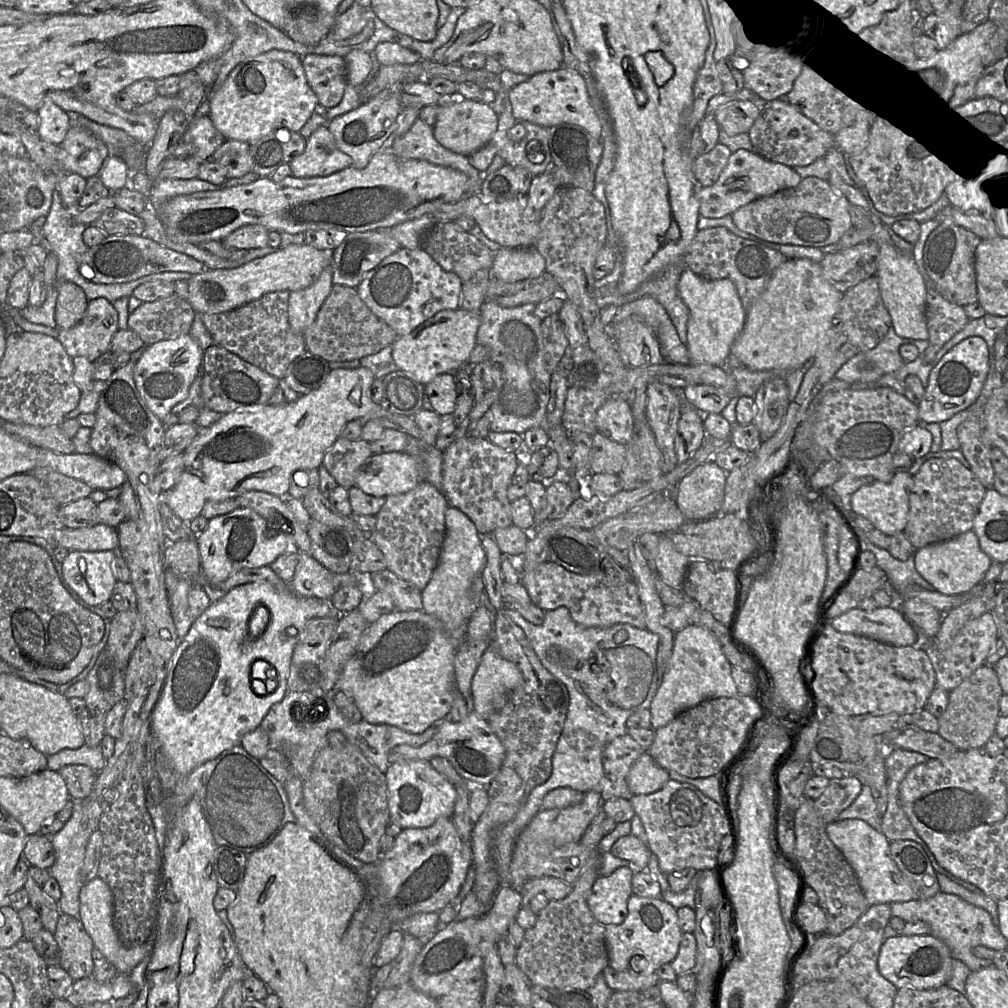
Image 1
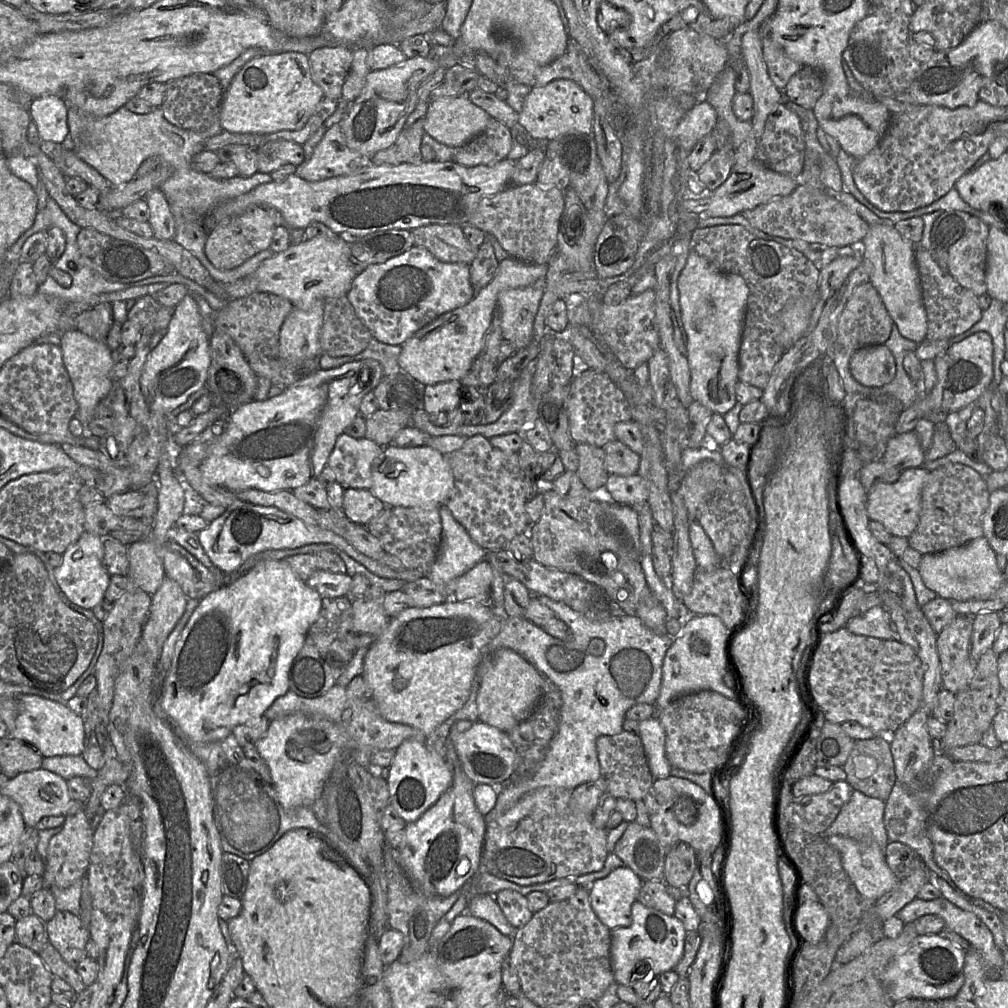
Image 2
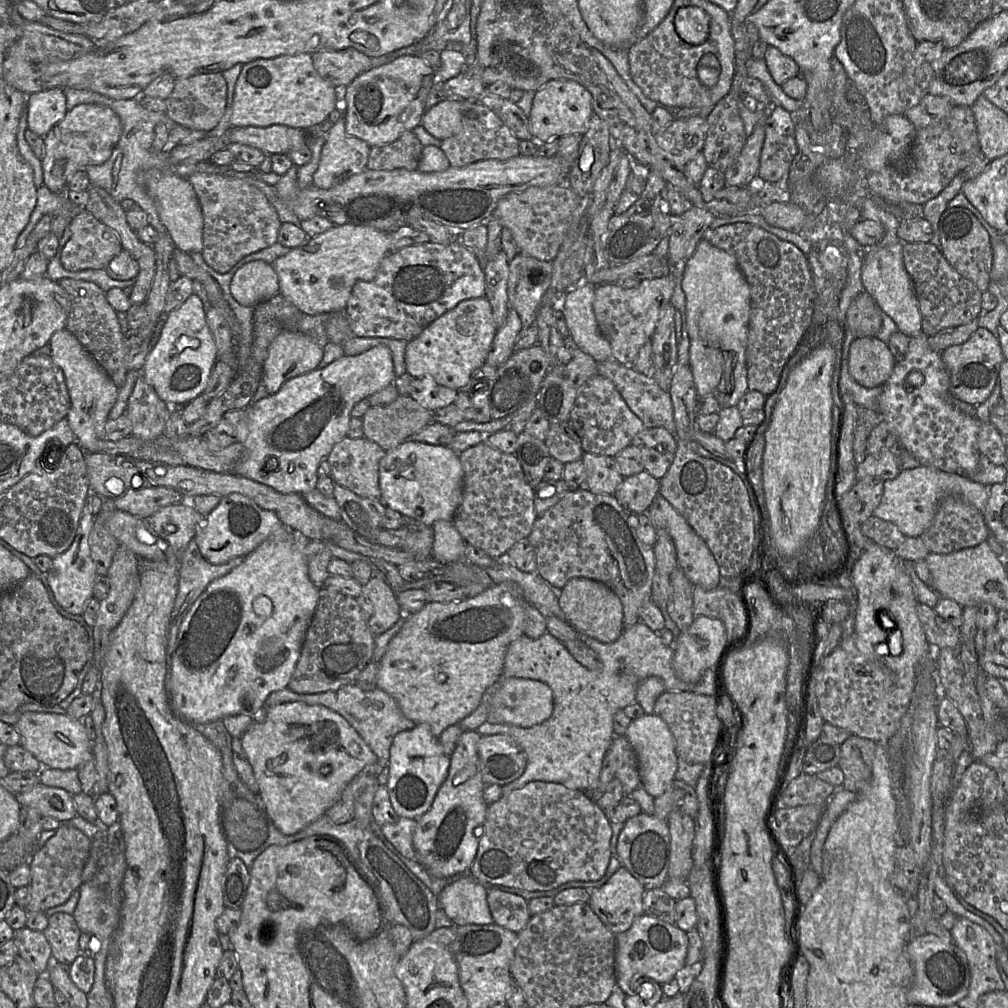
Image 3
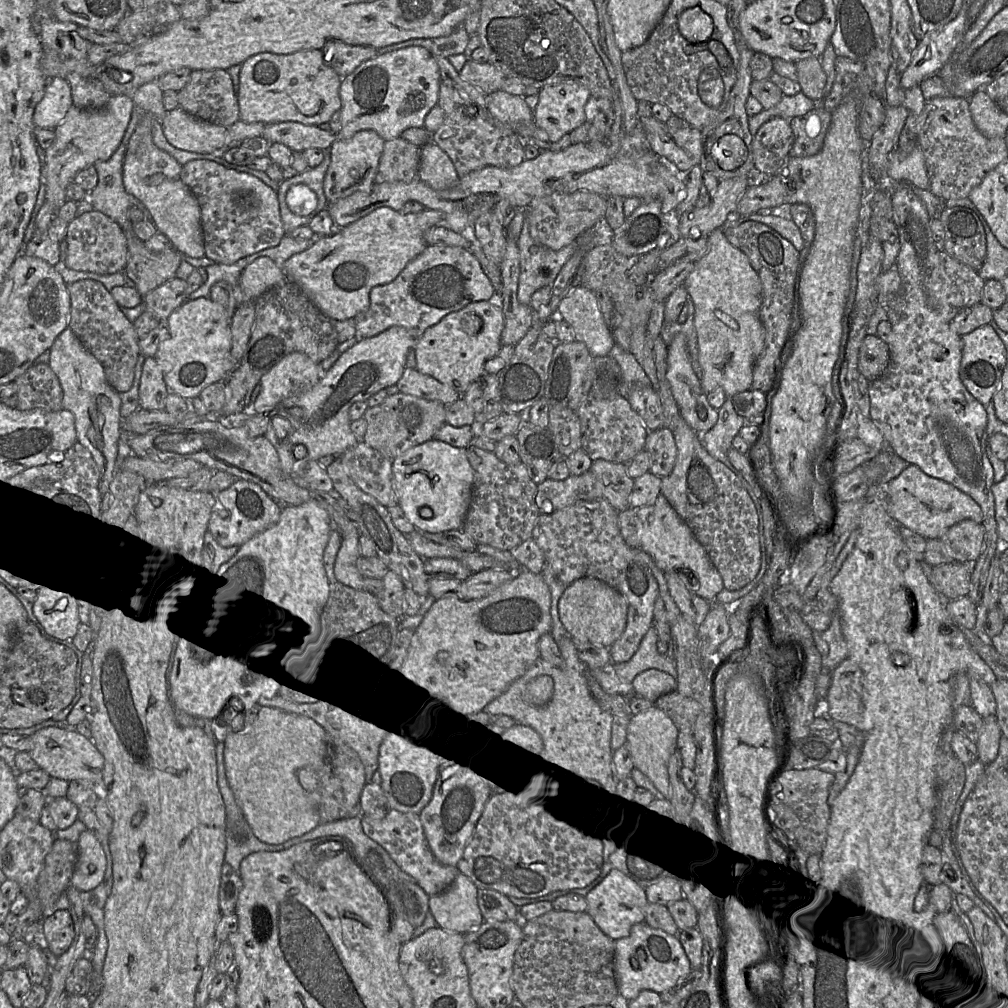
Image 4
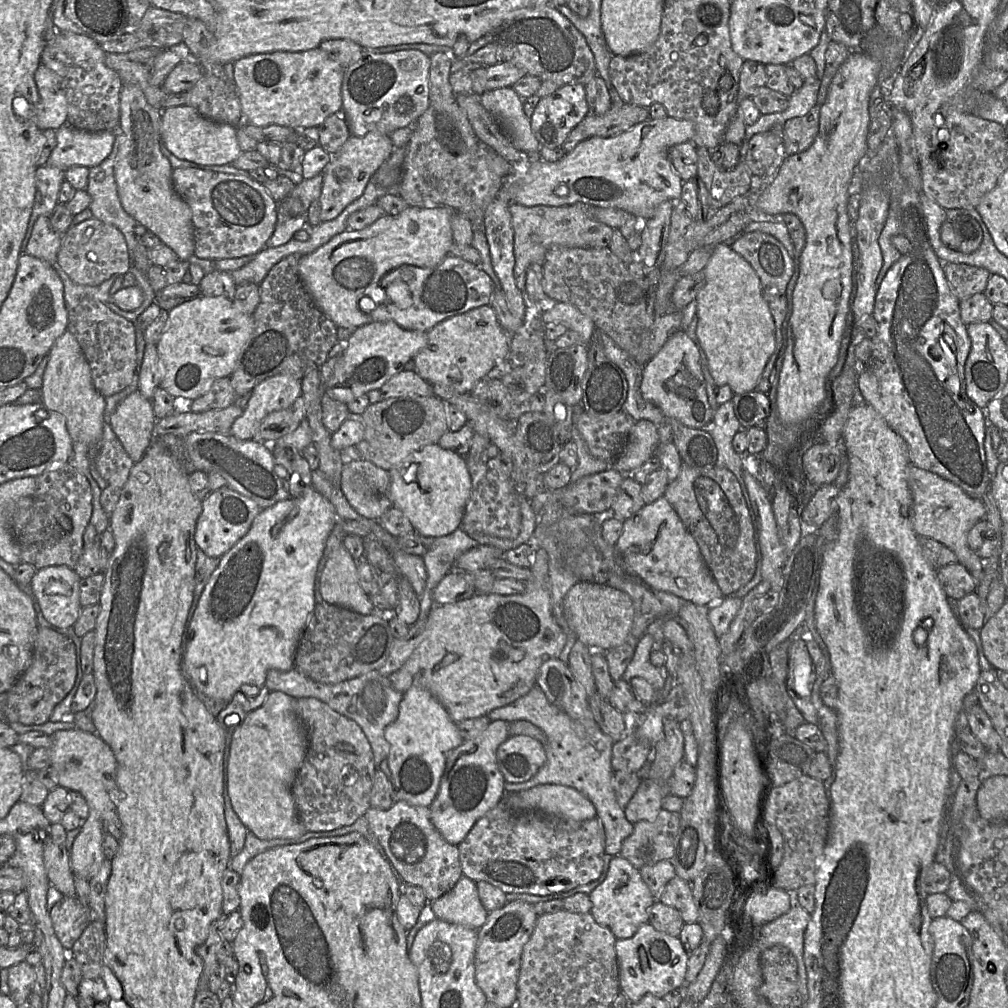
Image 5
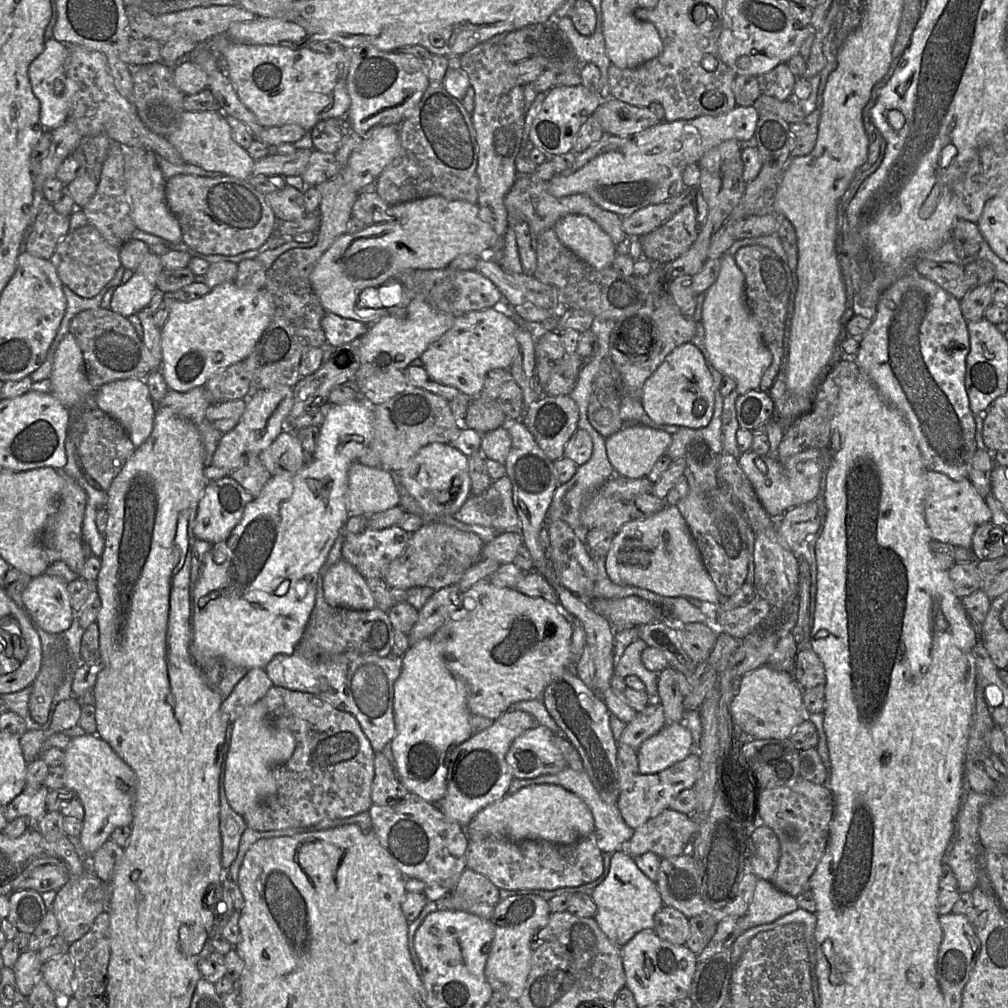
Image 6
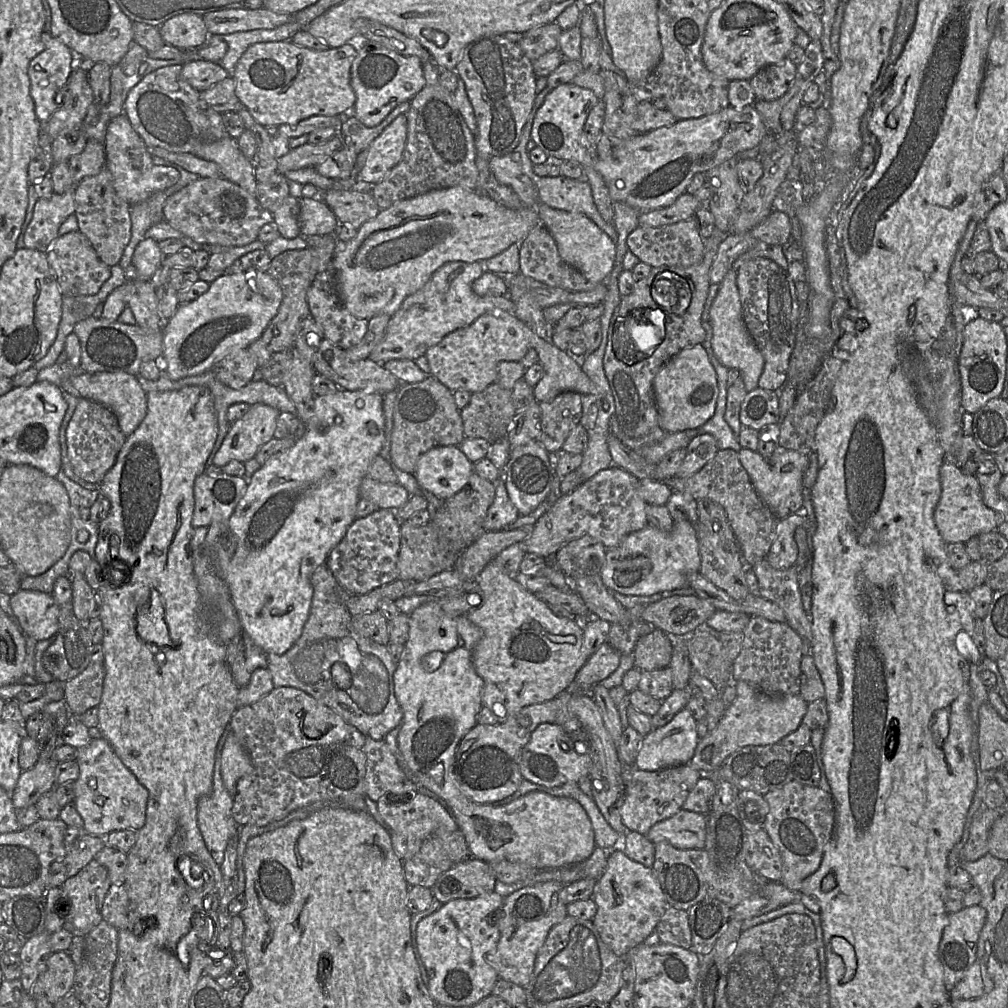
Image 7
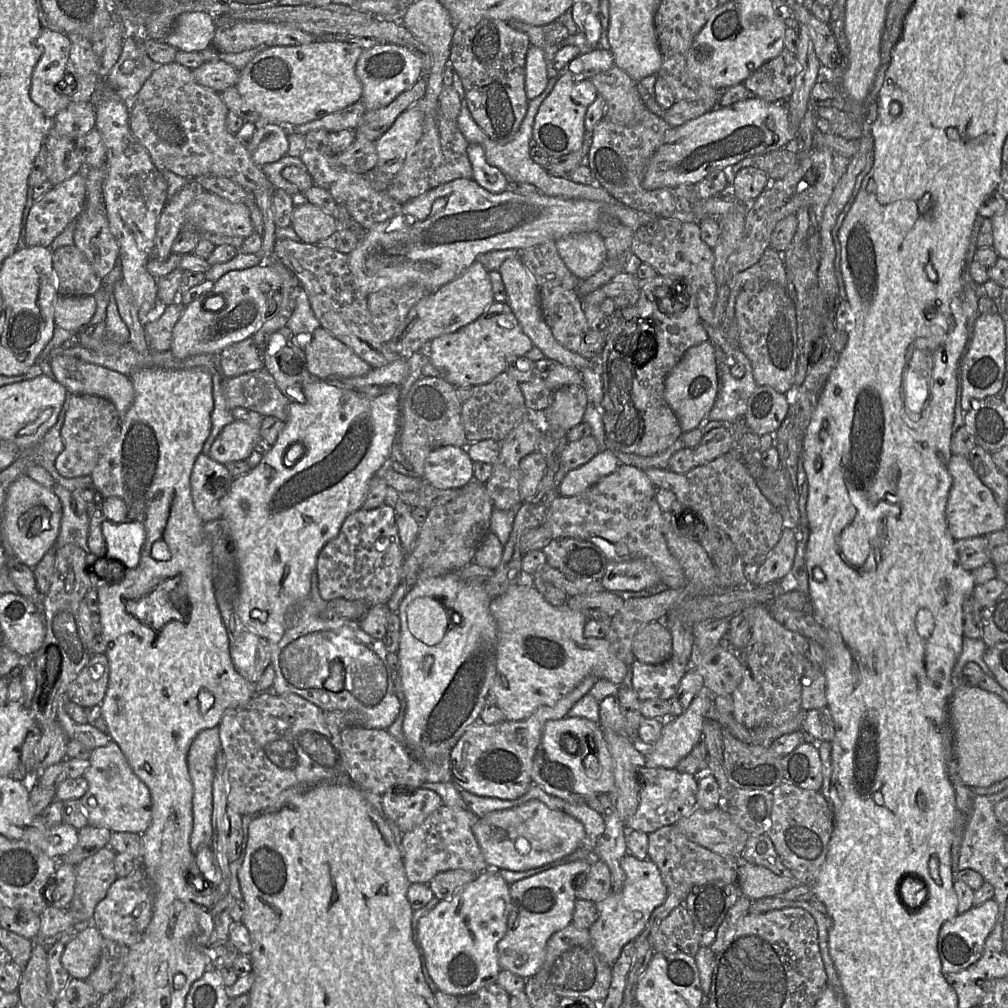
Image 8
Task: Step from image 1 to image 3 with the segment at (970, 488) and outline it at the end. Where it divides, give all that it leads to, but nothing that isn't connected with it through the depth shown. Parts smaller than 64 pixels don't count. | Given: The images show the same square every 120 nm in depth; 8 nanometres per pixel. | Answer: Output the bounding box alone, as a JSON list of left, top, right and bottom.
[920,496,989,554]

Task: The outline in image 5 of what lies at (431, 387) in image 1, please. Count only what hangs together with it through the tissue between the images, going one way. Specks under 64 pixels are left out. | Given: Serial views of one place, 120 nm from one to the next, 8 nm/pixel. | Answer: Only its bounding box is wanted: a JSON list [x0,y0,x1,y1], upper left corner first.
[379,370,434,399]

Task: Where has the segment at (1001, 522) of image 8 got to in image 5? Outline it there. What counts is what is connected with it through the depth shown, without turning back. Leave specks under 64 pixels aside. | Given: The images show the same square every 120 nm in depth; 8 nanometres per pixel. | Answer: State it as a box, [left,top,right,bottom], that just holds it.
[908,465,986,582]

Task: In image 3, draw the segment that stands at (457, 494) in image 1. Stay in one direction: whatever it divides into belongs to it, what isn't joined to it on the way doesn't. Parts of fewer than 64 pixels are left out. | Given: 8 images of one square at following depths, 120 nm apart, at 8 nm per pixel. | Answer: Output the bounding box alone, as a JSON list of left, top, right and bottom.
[453,439,537,558]

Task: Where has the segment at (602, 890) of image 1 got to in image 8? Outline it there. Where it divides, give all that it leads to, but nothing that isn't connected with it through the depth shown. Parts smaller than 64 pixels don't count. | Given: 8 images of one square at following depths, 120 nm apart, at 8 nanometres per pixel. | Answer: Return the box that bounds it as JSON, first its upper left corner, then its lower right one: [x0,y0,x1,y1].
[589,853,668,966]

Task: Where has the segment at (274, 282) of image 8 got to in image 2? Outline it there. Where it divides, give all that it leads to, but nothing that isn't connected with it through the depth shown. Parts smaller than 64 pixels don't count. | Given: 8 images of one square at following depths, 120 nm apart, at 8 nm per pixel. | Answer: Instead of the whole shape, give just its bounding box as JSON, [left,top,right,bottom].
[140,294,211,416]

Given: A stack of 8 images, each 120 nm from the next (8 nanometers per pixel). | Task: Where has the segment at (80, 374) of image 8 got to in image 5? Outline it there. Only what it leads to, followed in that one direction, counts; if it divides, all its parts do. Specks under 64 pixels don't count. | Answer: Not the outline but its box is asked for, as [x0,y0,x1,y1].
[109,390,156,462]

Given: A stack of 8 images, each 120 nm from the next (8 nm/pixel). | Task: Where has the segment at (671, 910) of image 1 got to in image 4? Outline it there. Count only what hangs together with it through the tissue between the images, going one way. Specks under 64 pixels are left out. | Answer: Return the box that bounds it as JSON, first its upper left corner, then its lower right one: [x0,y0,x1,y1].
[615,922,690,1001]

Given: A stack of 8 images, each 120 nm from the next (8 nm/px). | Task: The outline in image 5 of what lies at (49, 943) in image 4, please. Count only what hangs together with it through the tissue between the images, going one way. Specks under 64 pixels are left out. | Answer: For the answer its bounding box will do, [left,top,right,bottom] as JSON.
[50,896,94,953]

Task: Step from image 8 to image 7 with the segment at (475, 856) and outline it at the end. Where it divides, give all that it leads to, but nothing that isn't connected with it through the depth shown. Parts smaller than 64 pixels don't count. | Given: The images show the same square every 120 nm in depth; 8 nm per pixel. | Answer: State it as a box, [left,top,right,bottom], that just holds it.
[403,829,471,886]

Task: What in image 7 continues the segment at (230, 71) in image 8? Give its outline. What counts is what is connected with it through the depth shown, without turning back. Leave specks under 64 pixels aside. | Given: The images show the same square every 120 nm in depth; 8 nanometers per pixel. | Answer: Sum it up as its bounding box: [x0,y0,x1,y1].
[181,60,229,92]

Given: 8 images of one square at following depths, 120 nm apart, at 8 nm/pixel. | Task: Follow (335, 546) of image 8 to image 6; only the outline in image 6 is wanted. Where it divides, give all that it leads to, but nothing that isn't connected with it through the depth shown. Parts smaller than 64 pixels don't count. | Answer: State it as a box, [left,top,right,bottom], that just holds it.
[341,524,410,579]

